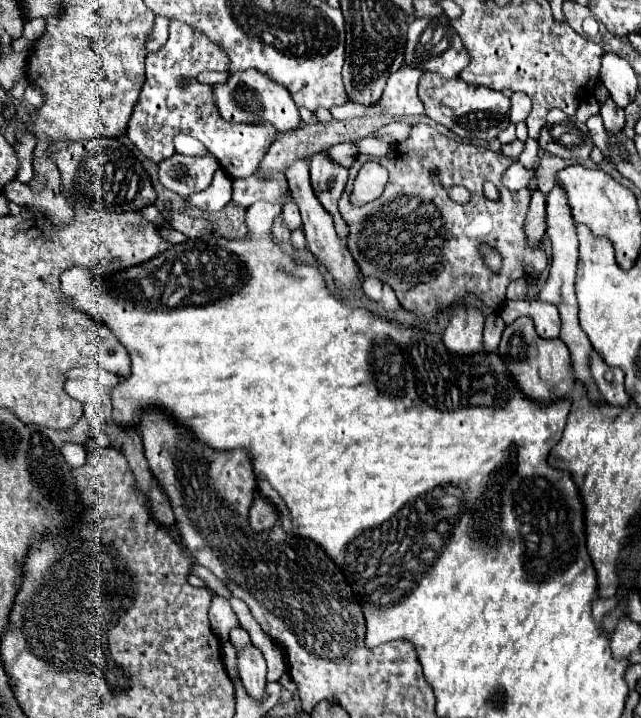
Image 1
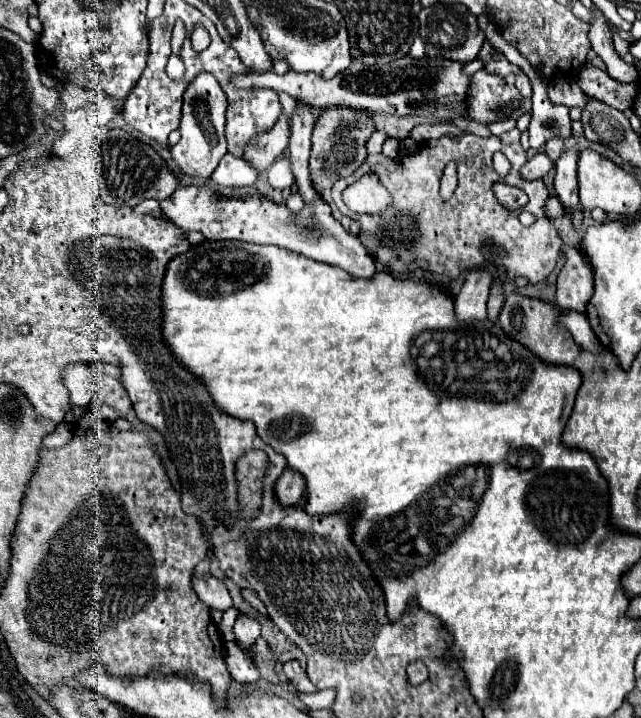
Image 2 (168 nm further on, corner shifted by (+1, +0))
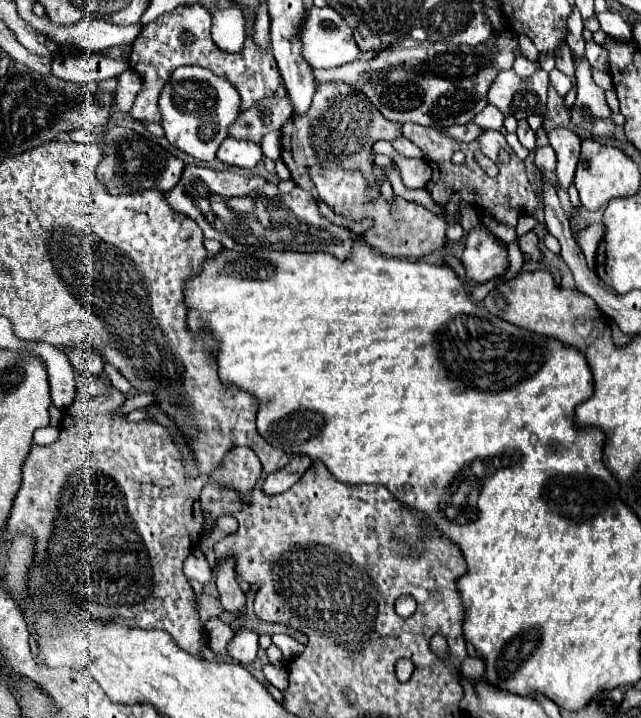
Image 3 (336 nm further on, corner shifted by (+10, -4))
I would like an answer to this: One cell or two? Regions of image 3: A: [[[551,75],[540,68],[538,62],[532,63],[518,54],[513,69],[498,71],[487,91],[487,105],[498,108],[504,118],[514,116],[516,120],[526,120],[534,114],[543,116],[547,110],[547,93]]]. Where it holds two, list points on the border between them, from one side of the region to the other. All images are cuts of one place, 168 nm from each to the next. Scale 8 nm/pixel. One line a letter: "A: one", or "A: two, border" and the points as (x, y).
A: two, border (539, 68), (526, 78), (518, 76), (513, 69)

